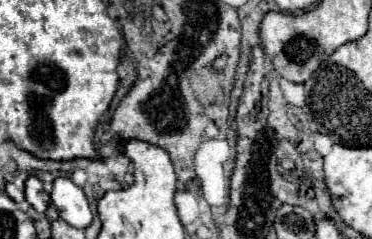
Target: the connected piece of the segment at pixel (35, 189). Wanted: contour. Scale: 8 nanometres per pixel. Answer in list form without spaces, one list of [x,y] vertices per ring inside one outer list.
[[[29,176],[29,180],[25,182],[25,198],[27,202],[37,210],[37,212],[45,212],[51,204],[51,196],[45,188],[45,196],[43,196],[43,182],[37,176]]]

